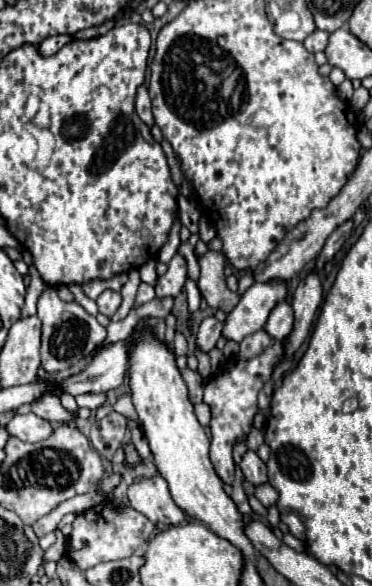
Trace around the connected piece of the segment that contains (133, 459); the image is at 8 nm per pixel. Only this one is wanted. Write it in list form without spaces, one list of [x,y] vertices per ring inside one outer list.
[[[128,442],[128,444],[124,446],[124,454],[126,454],[126,460],[124,460],[124,464],[126,464],[126,466],[134,468],[134,466],[142,464],[142,458],[138,456],[138,452],[136,452],[136,448],[134,448],[134,444],[132,444],[132,442]]]

